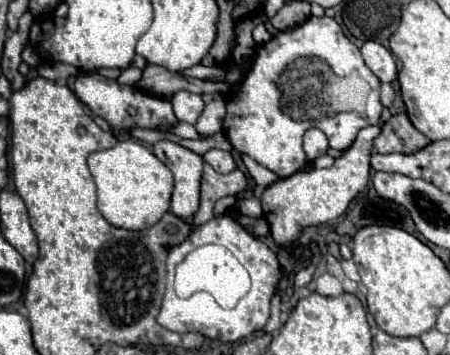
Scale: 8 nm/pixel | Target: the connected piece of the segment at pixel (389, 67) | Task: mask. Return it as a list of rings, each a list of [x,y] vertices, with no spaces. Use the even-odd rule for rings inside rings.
[[[368,40],[362,46],[362,56],[366,66],[380,78],[380,82],[394,82],[396,80],[396,62],[390,50],[386,50],[382,44]]]

